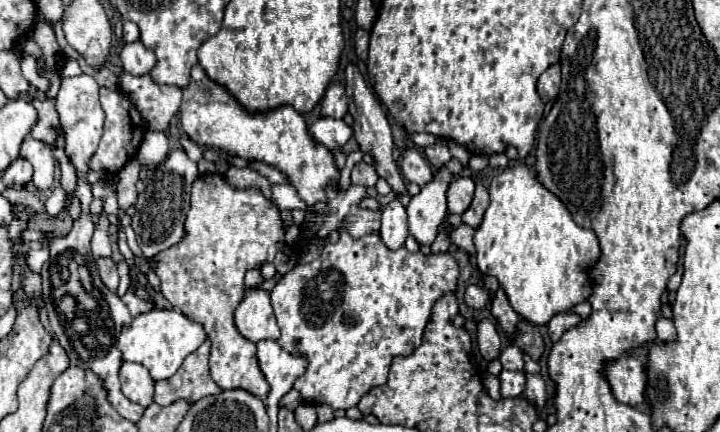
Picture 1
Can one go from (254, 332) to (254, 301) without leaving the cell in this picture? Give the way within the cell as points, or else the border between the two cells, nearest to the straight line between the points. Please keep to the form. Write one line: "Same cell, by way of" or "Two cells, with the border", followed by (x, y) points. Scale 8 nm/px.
Same cell, by way of (259, 310)

